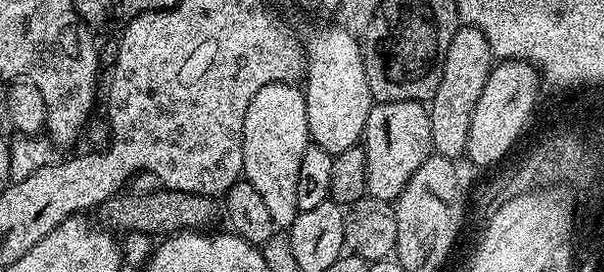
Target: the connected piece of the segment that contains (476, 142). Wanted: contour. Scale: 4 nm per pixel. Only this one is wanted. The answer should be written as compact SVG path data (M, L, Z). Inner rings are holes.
M497 62L493 65L486 88L482 88L478 104L474 104L474 116L470 116L466 158L472 161L473 167L479 168L483 162L502 160L502 156L506 156L512 138L520 135L520 126L528 119L532 98L536 98L536 74L532 74L528 66L501 66Z

